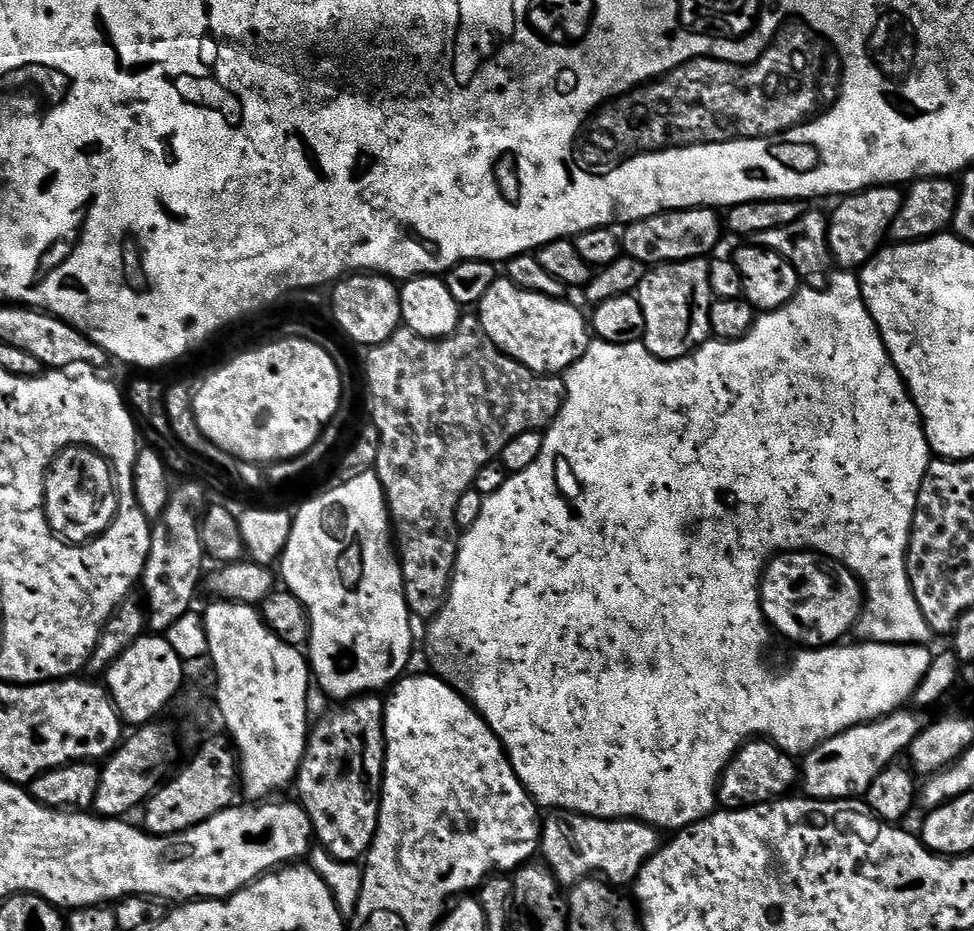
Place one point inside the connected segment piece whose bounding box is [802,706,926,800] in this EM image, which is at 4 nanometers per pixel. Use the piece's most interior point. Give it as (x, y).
(844, 767)

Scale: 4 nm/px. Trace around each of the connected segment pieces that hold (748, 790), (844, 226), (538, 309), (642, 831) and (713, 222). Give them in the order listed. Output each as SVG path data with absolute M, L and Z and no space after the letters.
M753 738L744 744L732 755L732 760L726 766L726 770L720 775L720 787L718 789L718 804L724 810L739 810L741 808L753 808L759 804L770 804L789 795L792 787L798 784L798 764L794 761L793 753L783 750L770 740Z
M896 186L868 188L865 192L854 192L843 197L837 203L840 205L830 212L828 222L828 249L832 251L833 261L844 270L863 268L880 251L891 233L892 223L900 212L901 203L902 192Z
M498 278L480 299L478 315L482 330L486 330L498 350L543 376L563 374L586 354L590 343L590 324L585 313L583 316L566 301L520 288L513 280Z
M557 808L543 817L539 855L562 886L595 876L613 886L631 885L642 866L660 849L660 836L661 829L640 820L603 820Z
M680 208L676 212L659 212L645 220L634 220L623 229L622 252L630 258L638 258L638 262L646 266L708 258L720 244L720 228L722 232L722 216L714 208Z

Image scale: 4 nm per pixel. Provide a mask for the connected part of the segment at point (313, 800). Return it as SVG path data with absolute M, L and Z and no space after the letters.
M379 695L358 696L336 706L320 721L311 725L308 745L294 781L300 791L299 803L304 805L312 822L312 831L319 847L339 860L359 861L367 857L368 847L378 830L380 790L384 783L384 700Z

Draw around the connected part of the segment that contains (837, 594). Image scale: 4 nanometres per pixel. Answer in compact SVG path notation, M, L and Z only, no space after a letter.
M782 552L772 557L768 561L767 568L762 573L760 581L760 605L764 611L764 616L768 619L769 625L777 633L780 632L788 640L793 640L794 643L800 644L796 646L803 646L804 648L826 648L835 646L845 639L847 632L851 633L856 627L856 621L860 619L860 610L864 606L864 590L860 587L860 580L847 568L844 564L839 564L836 560L830 560L826 556L821 556L818 552Z

